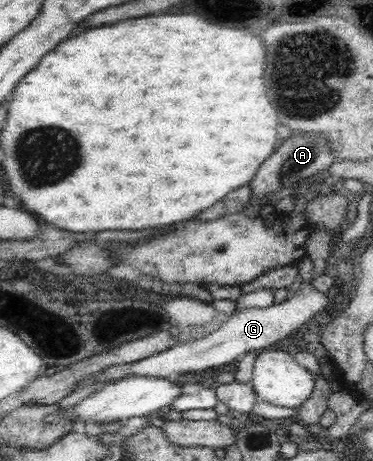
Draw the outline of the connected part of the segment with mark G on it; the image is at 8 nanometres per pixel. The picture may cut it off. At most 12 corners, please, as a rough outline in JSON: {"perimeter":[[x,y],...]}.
{"perimeter":[[297,263],[301,288],[283,304],[242,308],[183,342],[89,383],[201,372],[262,351],[333,306]]}

